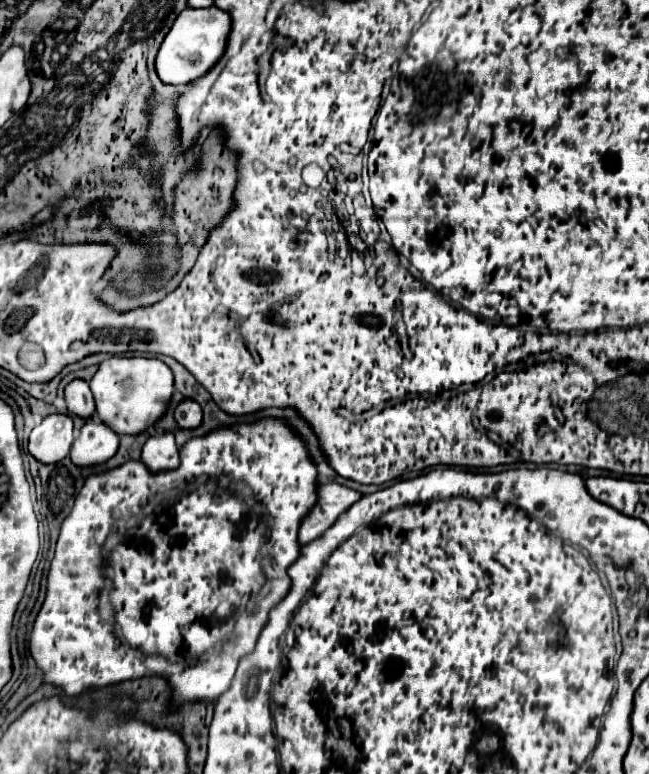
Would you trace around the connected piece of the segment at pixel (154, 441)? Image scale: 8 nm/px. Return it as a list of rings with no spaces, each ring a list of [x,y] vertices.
[[[161,432],[157,436],[151,436],[141,454],[141,462],[147,466],[149,472],[167,472],[179,468],[179,448],[175,444],[175,438],[171,432]]]

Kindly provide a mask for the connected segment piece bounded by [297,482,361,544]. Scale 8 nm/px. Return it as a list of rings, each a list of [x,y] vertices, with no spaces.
[[[321,484],[317,488],[317,504],[311,508],[311,512],[303,518],[299,528],[299,544],[309,544],[317,536],[321,536],[329,526],[335,524],[337,516],[345,512],[351,504],[355,504],[361,498],[359,492],[345,488],[341,484]]]

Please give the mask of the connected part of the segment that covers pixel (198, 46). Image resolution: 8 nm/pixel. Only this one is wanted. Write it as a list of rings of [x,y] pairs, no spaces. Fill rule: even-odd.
[[[215,6],[211,8],[203,8],[203,10],[193,10],[187,8],[185,12],[181,12],[181,16],[177,16],[173,28],[169,30],[169,34],[165,36],[161,50],[157,54],[155,66],[157,66],[157,74],[165,84],[175,84],[175,86],[187,86],[189,82],[205,76],[213,64],[217,64],[217,60],[223,56],[225,48],[227,48],[227,40],[229,40],[229,32],[231,32],[231,16]],[[197,56],[199,62],[191,62],[189,58]]]

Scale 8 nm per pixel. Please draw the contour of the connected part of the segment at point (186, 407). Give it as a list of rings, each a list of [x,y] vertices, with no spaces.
[[[183,400],[177,408],[175,408],[175,420],[179,424],[179,428],[197,428],[203,420],[203,412],[201,406],[195,400]]]

